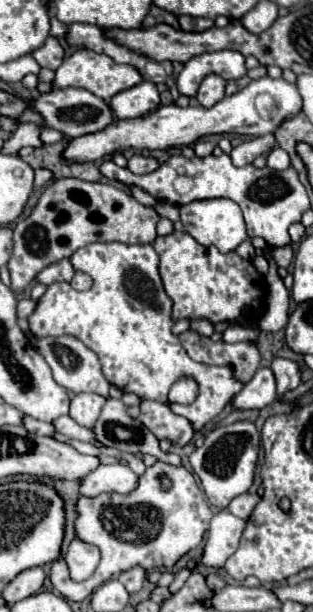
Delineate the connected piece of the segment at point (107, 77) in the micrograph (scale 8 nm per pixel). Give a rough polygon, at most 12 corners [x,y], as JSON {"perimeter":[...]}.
{"perimeter":[[76,50],[56,88],[86,88],[102,100],[140,82],[136,68]]}

